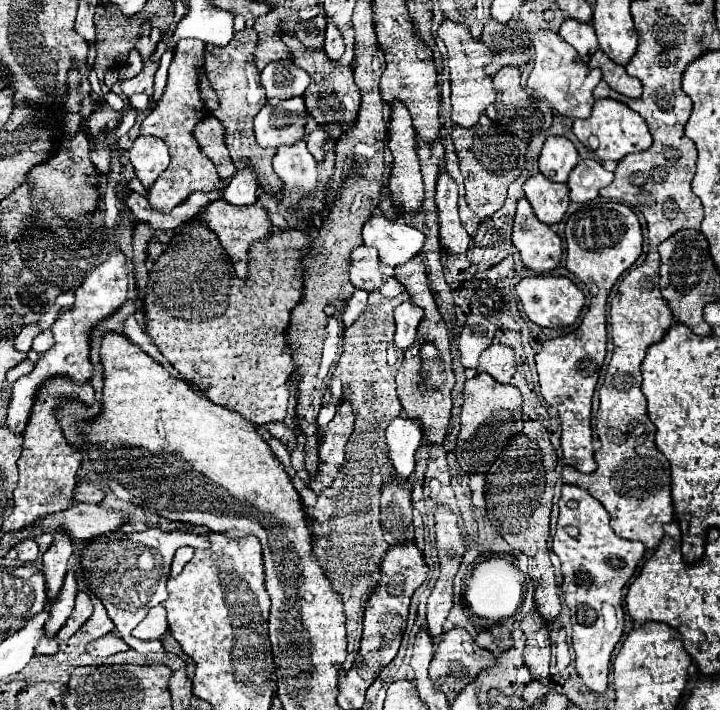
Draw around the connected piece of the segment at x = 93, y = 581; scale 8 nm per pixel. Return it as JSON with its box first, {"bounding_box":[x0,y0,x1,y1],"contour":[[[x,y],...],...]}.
{"bounding_box":[76,529,208,653],"contour":[[[146,529],[136,533],[120,533],[112,531],[108,535],[94,537],[90,541],[84,541],[82,551],[76,565],[76,573],[86,583],[88,591],[94,593],[102,605],[108,611],[108,617],[116,625],[116,633],[120,639],[126,641],[132,649],[138,653],[148,651],[166,651],[160,641],[138,641],[132,637],[132,629],[146,617],[146,613],[160,605],[168,593],[166,593],[166,581],[170,573],[170,561],[174,557],[174,551],[182,545],[200,547],[206,549],[208,541],[202,535],[194,535],[190,531],[170,531],[164,533],[160,529]]]}

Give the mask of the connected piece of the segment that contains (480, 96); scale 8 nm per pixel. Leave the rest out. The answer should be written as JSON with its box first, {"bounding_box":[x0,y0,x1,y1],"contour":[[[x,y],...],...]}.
{"bounding_box":[438,21,496,127],"contour":[[[444,21],[438,29],[438,37],[444,41],[448,49],[448,67],[450,67],[450,85],[452,85],[452,121],[460,127],[472,127],[494,103],[496,91],[492,87],[492,79],[484,73],[484,67],[490,63],[490,51],[482,41],[470,37],[466,25],[456,25],[454,21]]]}

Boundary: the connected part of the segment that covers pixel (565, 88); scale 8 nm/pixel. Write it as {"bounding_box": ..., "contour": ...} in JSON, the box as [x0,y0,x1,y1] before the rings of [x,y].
{"bounding_box":[526,29,602,119],"contour":[[[540,29],[534,35],[534,67],[528,75],[526,85],[534,91],[538,99],[544,99],[550,103],[552,109],[556,109],[560,115],[570,117],[570,119],[586,119],[590,117],[594,97],[592,91],[602,79],[602,73],[598,69],[590,69],[578,53],[574,53],[572,45],[568,45],[558,33]]]}

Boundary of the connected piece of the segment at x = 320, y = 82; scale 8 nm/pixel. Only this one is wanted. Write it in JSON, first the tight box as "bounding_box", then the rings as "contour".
{"bounding_box":[280,33,360,129],"contour":[[[280,33],[282,41],[288,45],[290,53],[292,53],[292,61],[294,65],[298,65],[300,69],[304,69],[312,83],[304,93],[304,101],[306,101],[306,109],[308,115],[312,115],[320,129],[352,129],[356,119],[358,119],[358,109],[360,109],[360,89],[356,87],[354,79],[352,79],[352,71],[350,67],[342,67],[332,63],[324,51],[314,51],[314,49],[306,49],[296,37]]]}

